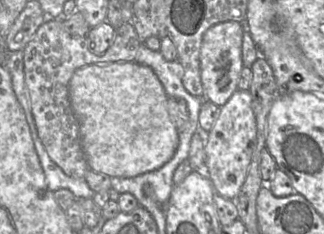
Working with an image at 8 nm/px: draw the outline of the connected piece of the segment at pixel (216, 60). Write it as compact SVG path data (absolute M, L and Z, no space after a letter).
M226 21L211 26L204 34L200 50L200 72L204 99L223 106L238 90L242 69L242 44L245 33L243 22Z

